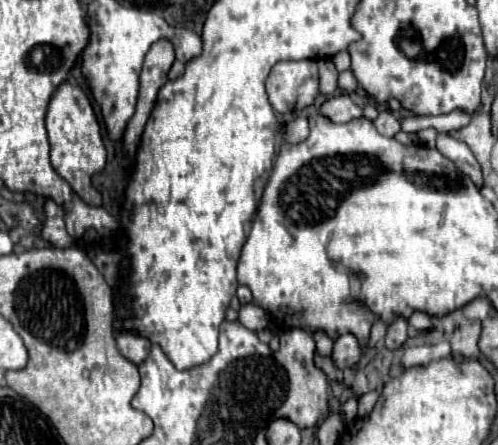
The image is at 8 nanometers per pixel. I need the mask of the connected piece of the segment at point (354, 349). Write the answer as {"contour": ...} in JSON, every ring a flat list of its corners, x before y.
{"contour":[[346,334,346,336,340,336,336,340,334,352,332,352,332,360,334,360,336,368,344,370,344,368,352,368,354,364,358,364,360,354,362,354,362,348,358,346,356,338]]}

